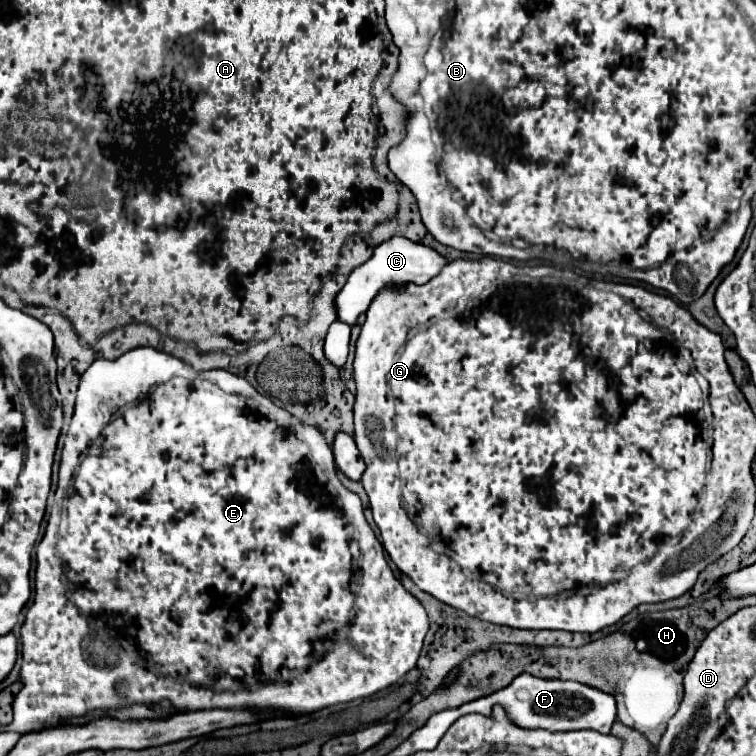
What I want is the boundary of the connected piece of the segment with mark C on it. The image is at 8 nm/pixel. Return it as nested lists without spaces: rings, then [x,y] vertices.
[[[399,235],[391,237],[389,241],[375,247],[373,257],[367,263],[353,269],[353,273],[347,277],[345,287],[339,291],[339,295],[335,299],[337,315],[341,321],[355,325],[357,319],[361,315],[365,315],[365,311],[369,309],[375,295],[379,291],[383,291],[385,287],[405,287],[409,283],[423,285],[429,279],[433,279],[441,271],[441,267],[445,267],[445,265],[447,265],[447,259],[439,259],[439,255],[435,255],[435,251],[431,251],[431,247],[411,243],[409,239],[403,239]]]

